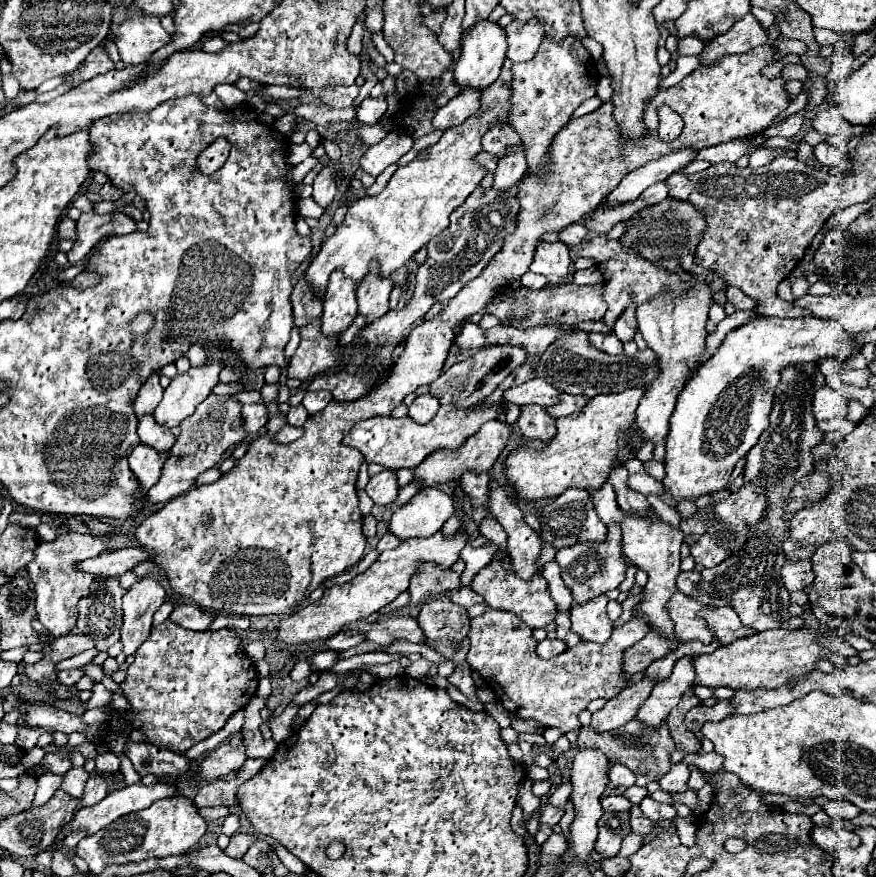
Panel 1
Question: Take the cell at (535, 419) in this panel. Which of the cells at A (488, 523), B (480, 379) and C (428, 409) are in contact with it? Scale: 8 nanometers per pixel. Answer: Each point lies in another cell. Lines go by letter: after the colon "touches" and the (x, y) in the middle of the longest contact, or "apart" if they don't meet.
A: apart
B: apart
C: apart

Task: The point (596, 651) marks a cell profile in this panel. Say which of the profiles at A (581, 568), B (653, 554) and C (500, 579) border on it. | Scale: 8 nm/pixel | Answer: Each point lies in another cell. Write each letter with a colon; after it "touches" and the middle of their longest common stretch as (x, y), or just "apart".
A: apart
B: touches (648, 623)
C: touches (514, 614)

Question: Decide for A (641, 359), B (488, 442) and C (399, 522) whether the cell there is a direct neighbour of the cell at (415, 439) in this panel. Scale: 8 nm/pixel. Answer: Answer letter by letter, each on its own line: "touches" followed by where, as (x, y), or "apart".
A: touches (487, 407)
B: touches (456, 447)
C: apart

